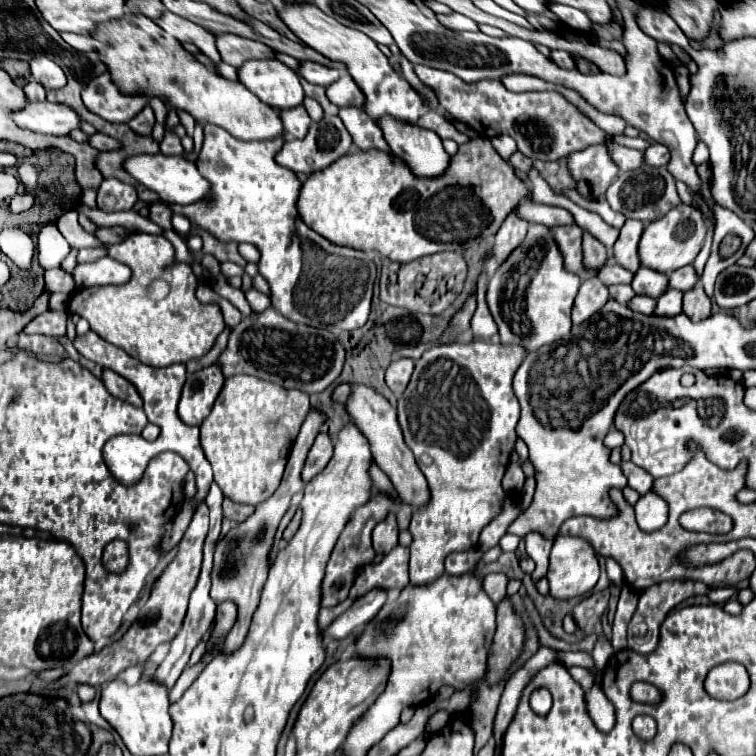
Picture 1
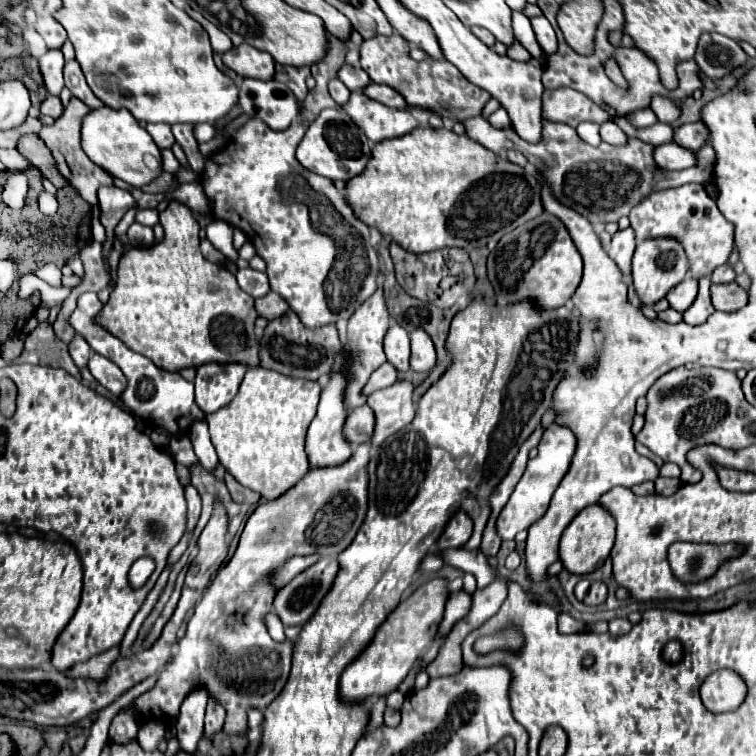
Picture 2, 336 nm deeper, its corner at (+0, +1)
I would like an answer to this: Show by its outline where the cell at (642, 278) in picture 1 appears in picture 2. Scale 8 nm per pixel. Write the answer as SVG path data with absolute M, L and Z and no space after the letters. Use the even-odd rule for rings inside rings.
M689 276L679 286L675 286L675 290L671 290L671 294L667 294L667 300L669 300L671 308L675 308L677 312L683 312L695 302L697 290L699 290L699 284L695 282L695 278Z

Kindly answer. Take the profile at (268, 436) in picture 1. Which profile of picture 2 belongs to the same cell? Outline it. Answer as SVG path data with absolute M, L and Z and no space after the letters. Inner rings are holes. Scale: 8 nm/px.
M249 368L231 404L205 416L219 462L243 486L271 500L307 474L305 434L315 418L321 386L313 380L283 376L267 368Z

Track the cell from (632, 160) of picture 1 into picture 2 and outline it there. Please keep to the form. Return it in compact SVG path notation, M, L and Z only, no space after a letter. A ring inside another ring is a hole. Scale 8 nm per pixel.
M675 142L661 144L655 148L655 162L663 170L685 170L697 164L697 156L693 150L677 146Z

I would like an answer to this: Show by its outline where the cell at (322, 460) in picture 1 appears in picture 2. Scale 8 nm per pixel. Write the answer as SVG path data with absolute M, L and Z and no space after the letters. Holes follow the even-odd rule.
M369 406L355 408L349 418L347 418L347 438L351 438L353 444L363 444L369 442L375 430L375 414Z

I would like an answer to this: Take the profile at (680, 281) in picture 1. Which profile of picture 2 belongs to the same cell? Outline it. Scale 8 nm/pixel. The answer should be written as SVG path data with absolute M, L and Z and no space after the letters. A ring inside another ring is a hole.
M723 264L723 266L719 266L719 270L715 270L715 274L711 276L711 282L713 282L713 284L719 284L719 282L733 282L735 276L737 276L737 274L735 274L733 266Z

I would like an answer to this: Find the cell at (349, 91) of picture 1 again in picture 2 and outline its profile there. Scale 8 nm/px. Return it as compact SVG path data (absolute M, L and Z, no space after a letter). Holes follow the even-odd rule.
M369 84L365 88L365 94L389 108L397 108L397 110L409 110L409 104L405 102L405 98L391 86L385 86L385 84Z

